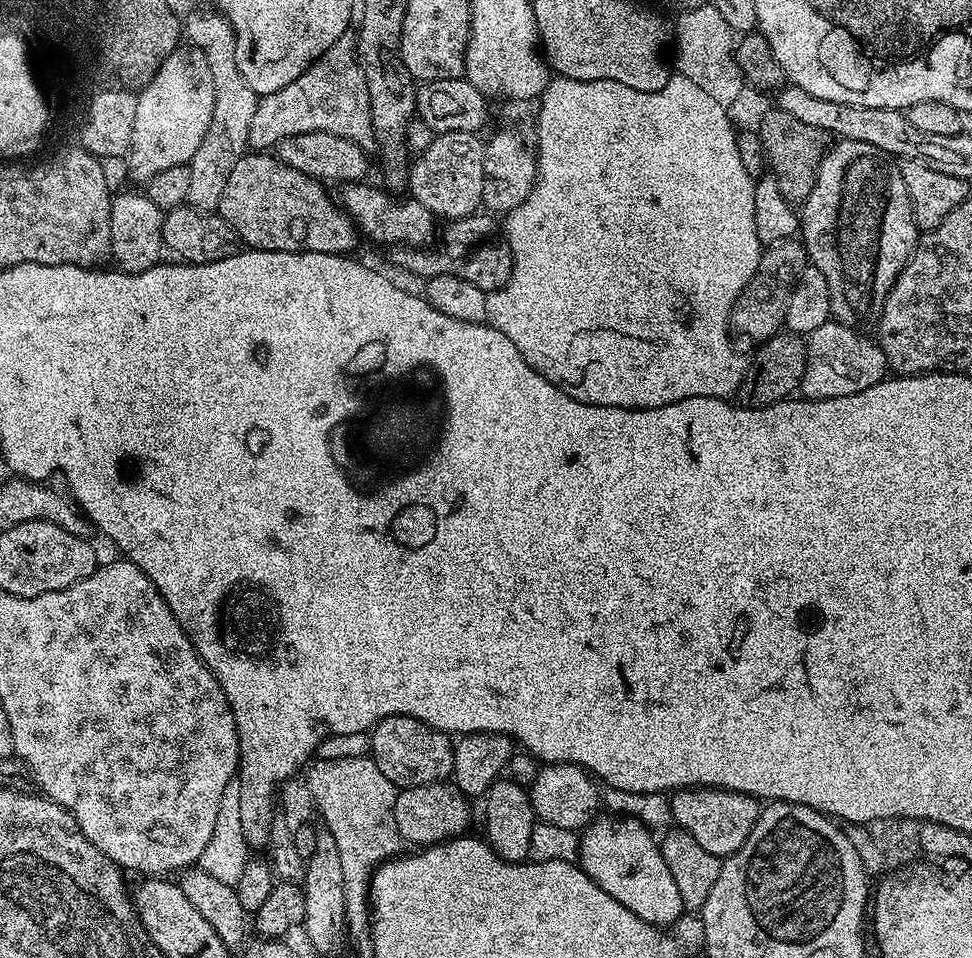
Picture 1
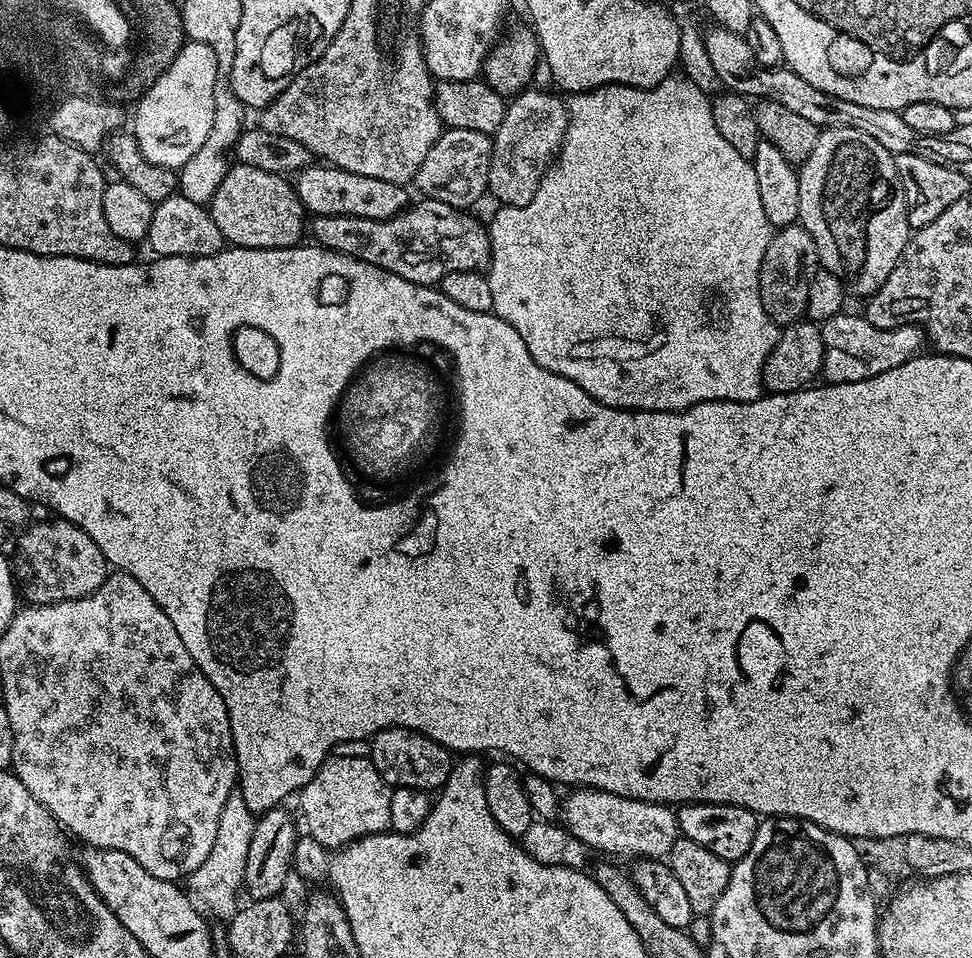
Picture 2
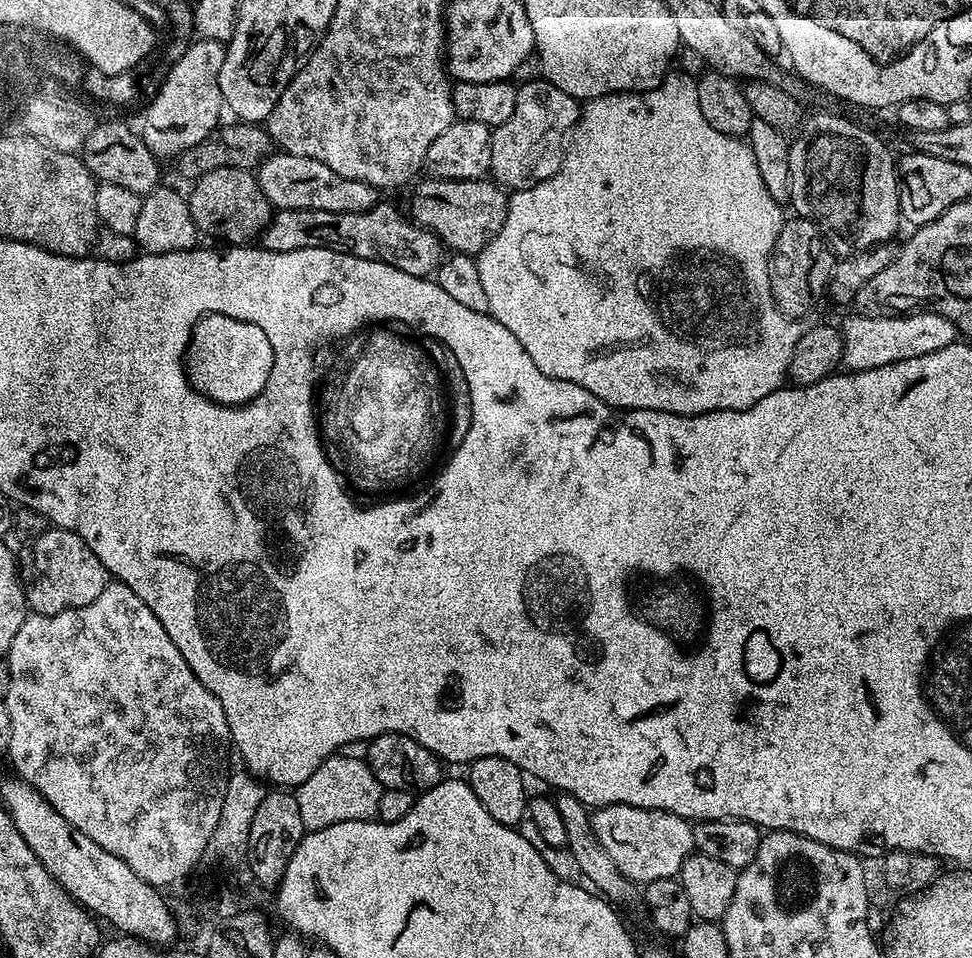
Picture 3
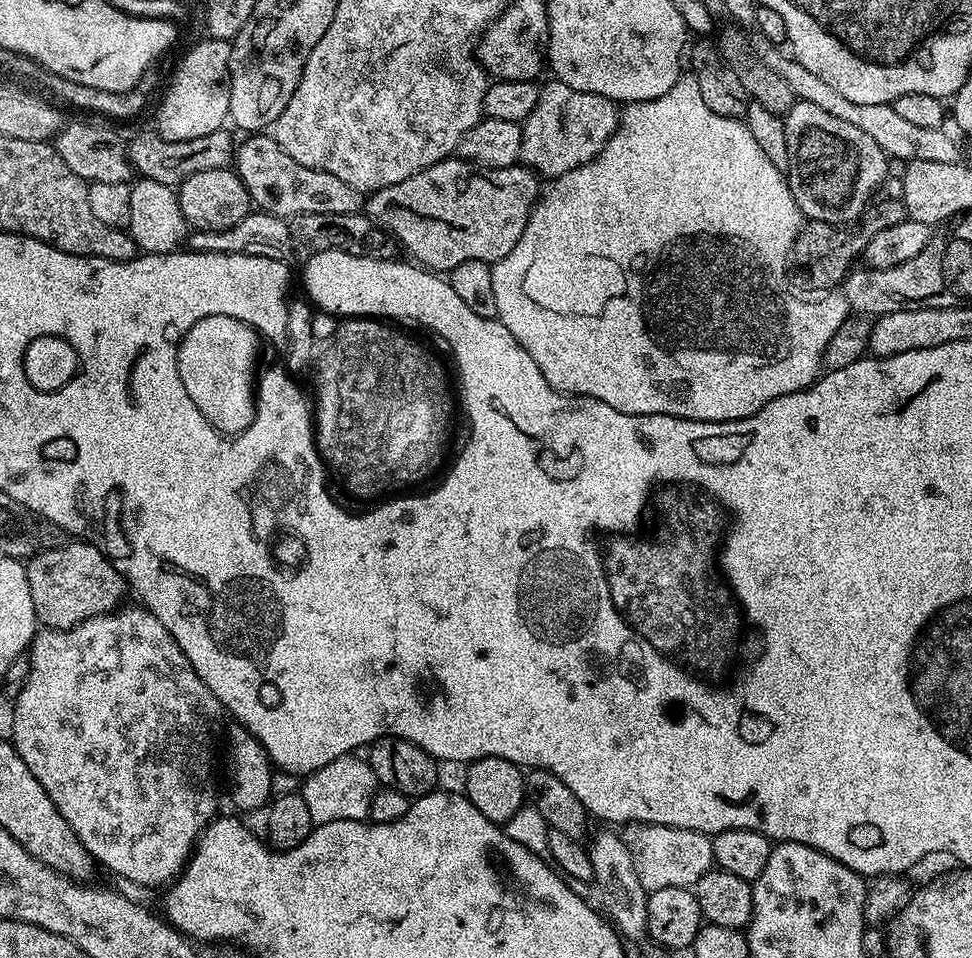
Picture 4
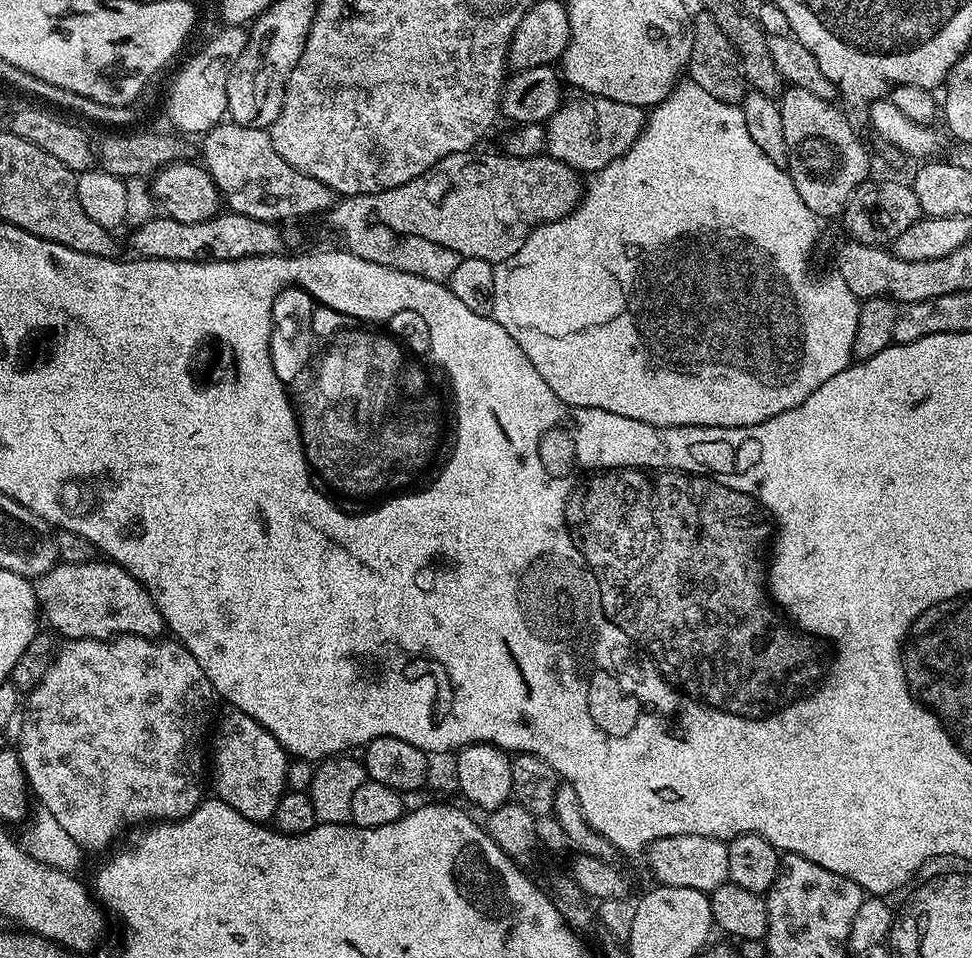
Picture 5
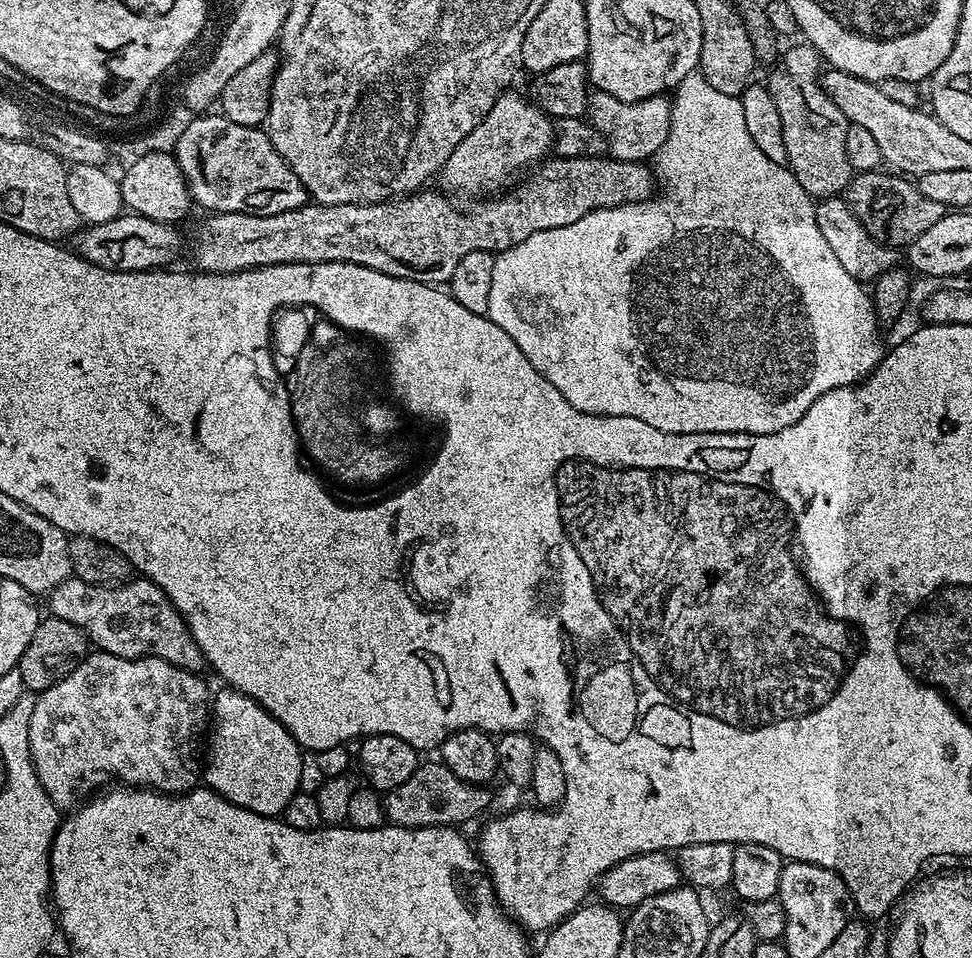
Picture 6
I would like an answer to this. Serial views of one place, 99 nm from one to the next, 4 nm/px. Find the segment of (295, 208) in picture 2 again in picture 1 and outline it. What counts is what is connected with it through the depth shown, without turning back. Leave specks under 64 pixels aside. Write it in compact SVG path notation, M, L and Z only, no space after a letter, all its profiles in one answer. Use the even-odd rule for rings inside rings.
M256 150L251 154L245 154L234 166L234 170L230 170L230 178L226 178L226 190L222 190L222 198L220 199L220 207L218 214L228 225L230 225L240 237L241 241L249 249L259 250L262 252L317 252L318 254L334 254L335 256L343 256L351 253L352 247L356 244L356 236L358 237L358 229L349 218L348 213L332 199L328 198L328 192L323 183L315 180L312 176L302 174L298 170L294 170L290 166L286 166L282 161L276 159L275 155L265 154L263 151Z

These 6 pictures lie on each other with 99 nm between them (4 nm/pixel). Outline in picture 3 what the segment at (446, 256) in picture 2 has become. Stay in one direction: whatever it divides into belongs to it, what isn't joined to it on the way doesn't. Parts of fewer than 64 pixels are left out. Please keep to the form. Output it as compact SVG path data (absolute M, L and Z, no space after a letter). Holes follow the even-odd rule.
M377 203L368 212L331 212L330 210L298 210L290 208L275 213L271 223L258 237L259 247L271 252L289 252L290 250L310 250L311 248L329 248L335 252L348 252L351 256L380 260L383 264L406 270L406 274L431 277L446 259L446 245L428 228L423 228L415 220L404 216L392 204Z

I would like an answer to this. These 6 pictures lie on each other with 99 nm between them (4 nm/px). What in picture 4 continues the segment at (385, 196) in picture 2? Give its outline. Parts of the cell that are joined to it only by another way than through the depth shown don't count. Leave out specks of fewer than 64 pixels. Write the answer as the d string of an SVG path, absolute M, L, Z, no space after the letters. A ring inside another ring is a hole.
M252 134L239 141L234 152L234 171L246 186L248 199L259 211L275 216L301 216L302 214L350 214L365 207L365 197L354 186L334 178L326 170L314 170L294 162L271 135Z

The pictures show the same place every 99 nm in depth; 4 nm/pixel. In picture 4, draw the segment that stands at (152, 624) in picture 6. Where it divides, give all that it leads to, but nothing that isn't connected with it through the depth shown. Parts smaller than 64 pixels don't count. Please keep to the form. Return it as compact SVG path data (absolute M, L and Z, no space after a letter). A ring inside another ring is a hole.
M69 542L66 546L45 548L37 551L26 564L30 582L30 598L34 598L34 614L43 627L57 628L65 632L67 628L78 626L95 616L104 616L121 607L120 600L126 593L126 581L108 557L103 556L94 545L87 542Z

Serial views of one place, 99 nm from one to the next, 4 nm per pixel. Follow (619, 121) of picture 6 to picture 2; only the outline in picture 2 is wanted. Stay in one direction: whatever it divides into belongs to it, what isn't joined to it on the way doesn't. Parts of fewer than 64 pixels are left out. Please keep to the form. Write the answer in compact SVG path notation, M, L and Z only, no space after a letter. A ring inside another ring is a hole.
M529 86L511 97L508 113L502 118L502 126L498 126L491 137L492 161L487 191L504 206L526 206L526 202L534 198L544 173L564 145L569 117L565 97L555 91L543 92L536 87Z

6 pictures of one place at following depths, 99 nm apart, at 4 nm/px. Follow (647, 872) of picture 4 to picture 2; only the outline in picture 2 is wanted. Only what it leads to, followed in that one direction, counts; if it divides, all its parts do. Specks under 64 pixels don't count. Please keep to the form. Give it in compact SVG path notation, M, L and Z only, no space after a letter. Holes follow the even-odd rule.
M576 788L559 801L559 819L566 830L588 849L605 852L605 857L632 856L642 860L667 857L670 846L680 836L676 812L669 805L631 800L597 788Z

